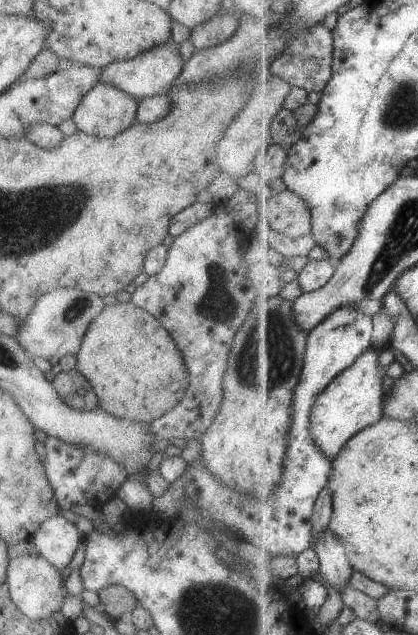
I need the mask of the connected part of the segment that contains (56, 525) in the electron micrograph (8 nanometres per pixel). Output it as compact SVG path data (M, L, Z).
M57 514L38 525L30 542L36 547L38 556L61 570L70 563L81 539L82 534L75 524Z

